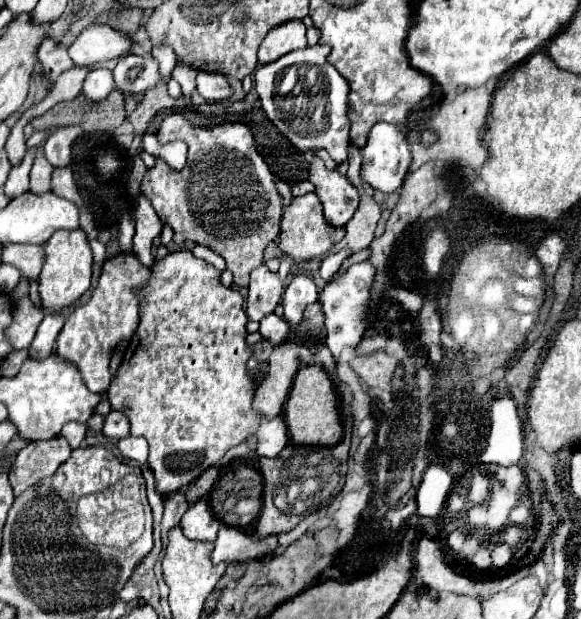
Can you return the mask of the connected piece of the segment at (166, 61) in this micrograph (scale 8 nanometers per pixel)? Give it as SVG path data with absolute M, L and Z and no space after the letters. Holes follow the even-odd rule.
M153 47L151 54L159 63L162 83L166 83L168 77L172 75L174 65L176 65L174 51L168 49L168 47L164 47L164 49L162 49L162 47ZM164 69L166 69L166 71L164 71Z

